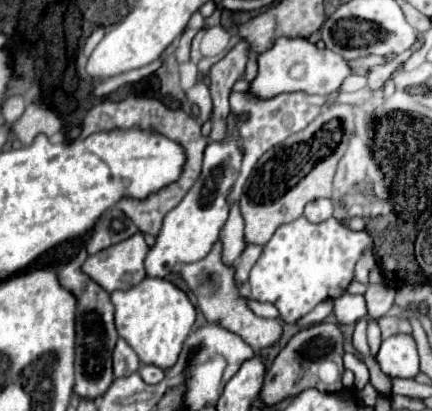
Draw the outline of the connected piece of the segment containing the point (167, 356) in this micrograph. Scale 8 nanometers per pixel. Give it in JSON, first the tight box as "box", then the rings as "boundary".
{"box":[111,277,197,369],"boundary":[[[147,277],[127,291],[113,291],[111,303],[115,305],[117,333],[133,347],[139,361],[145,365],[157,365],[161,369],[173,367],[197,315],[185,291],[165,279]]]}

